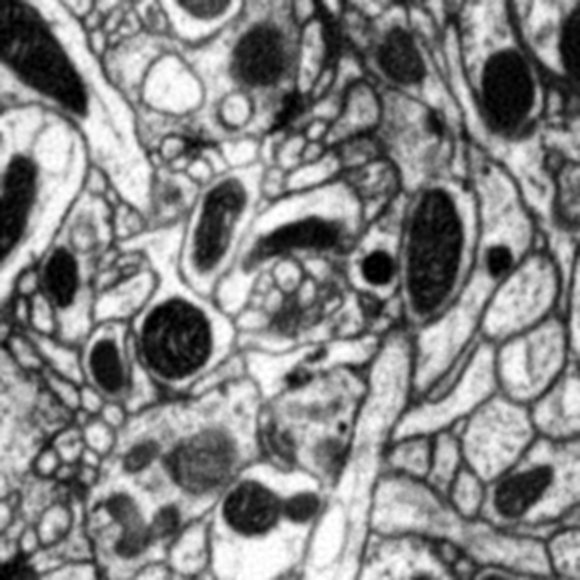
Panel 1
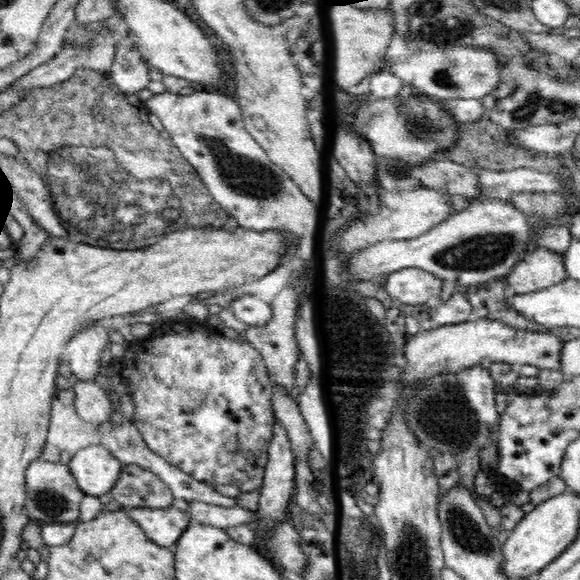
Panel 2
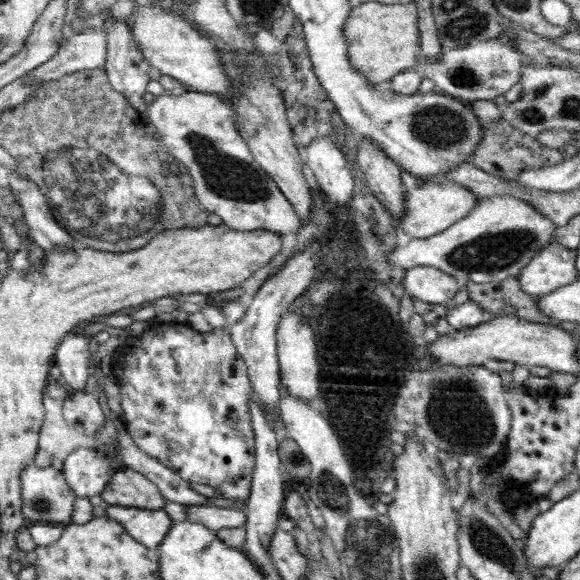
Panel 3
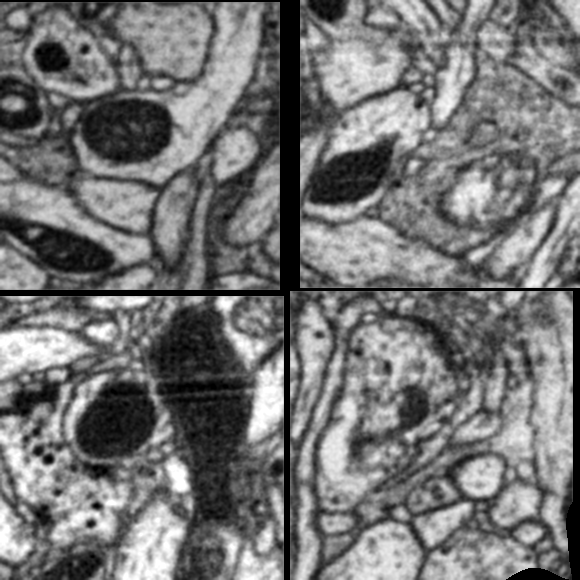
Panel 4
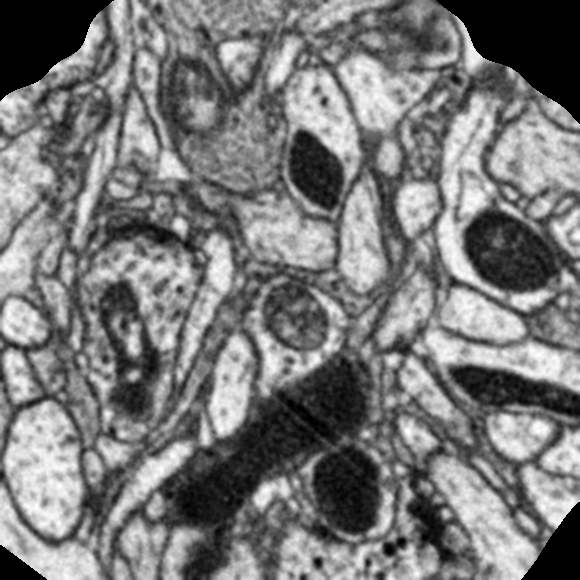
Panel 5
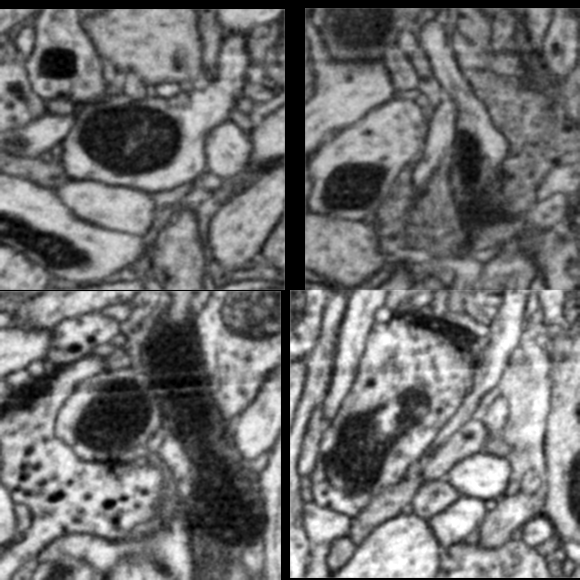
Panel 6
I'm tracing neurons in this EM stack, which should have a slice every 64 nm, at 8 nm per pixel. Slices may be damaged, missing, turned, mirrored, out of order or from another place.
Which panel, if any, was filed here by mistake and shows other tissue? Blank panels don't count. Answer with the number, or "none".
1

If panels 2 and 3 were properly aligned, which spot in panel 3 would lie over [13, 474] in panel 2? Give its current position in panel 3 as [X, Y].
[5, 474]

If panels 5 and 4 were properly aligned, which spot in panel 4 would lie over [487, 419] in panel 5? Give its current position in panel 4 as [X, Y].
[44, 276]

